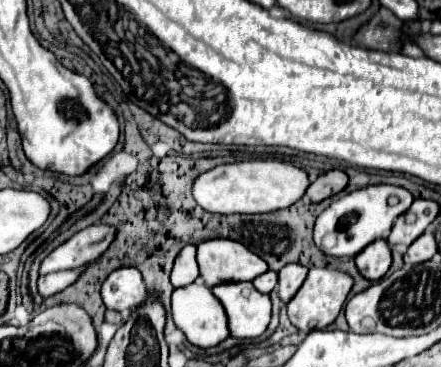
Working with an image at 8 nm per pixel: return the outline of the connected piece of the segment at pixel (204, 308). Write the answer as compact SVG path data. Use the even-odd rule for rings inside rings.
M191 283L187 287L179 287L173 291L173 297L171 297L171 311L173 311L173 321L175 325L185 333L185 337L197 345L197 347L203 347L203 349L209 349L209 347L215 347L217 343L221 343L223 339L229 337L229 331L227 331L227 317L225 317L225 311L223 311L223 305L219 303L219 299L215 301L215 297L211 295L211 289L205 287L205 285L199 285L199 283Z

